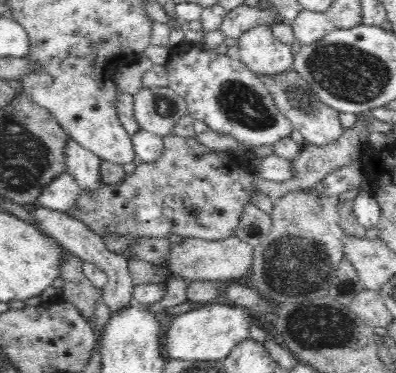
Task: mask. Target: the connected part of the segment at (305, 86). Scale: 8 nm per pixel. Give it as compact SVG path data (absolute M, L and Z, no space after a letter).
M290 67L282 73L274 73L274 75L260 75L260 73L254 73L254 75L264 83L270 97L274 97L274 103L276 103L278 111L282 115L286 115L292 121L292 127L304 135L306 145L324 147L324 145L336 143L344 135L346 127L340 121L340 111L332 109L320 97L316 97L314 89L312 89L312 83L304 81L304 77L294 67Z

